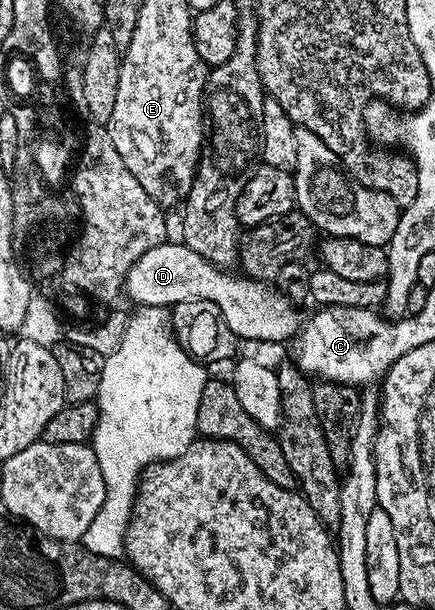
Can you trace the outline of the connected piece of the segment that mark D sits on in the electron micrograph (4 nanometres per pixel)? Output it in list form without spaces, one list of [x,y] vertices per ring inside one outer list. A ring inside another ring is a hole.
[[[164,243],[145,251],[127,272],[125,297],[132,301],[132,306],[170,307],[186,301],[208,301],[219,308],[225,323],[229,323],[229,331],[233,331],[236,338],[290,342],[298,334],[301,328],[301,316],[295,310],[298,308],[274,284],[255,281],[252,277],[209,263],[188,245],[171,244]]]

